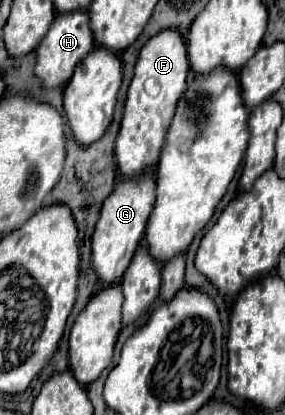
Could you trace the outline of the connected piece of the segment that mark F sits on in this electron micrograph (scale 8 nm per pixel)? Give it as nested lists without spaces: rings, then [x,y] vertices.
[[[159,32],[141,48],[139,60],[135,64],[135,74],[127,92],[121,130],[115,142],[115,160],[121,176],[137,178],[153,170],[153,166],[157,164],[165,144],[167,128],[171,126],[171,120],[175,116],[177,102],[187,86],[187,72],[187,48],[179,32]]]

